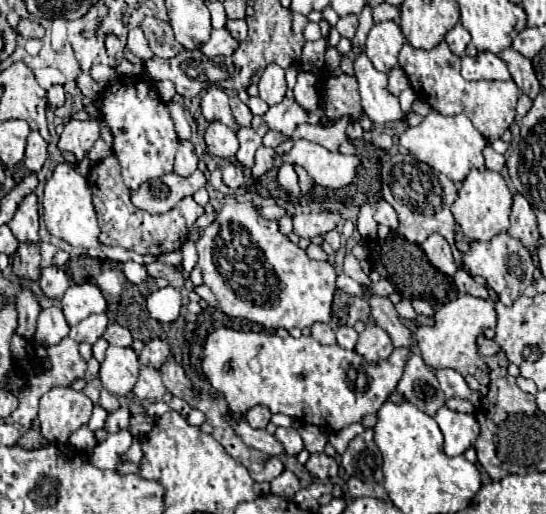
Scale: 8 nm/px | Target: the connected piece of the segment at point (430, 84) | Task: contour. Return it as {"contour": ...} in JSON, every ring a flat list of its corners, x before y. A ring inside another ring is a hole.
{"contour":[[444,40,432,50,418,50,410,44,404,44,398,56,398,62,400,62,400,68,406,72,418,100,428,102,432,110,444,116,454,116,460,112,468,114,472,124,480,130,480,134,486,136,488,142,498,140,516,118,516,100,520,96,520,90,514,84,514,80,506,80,506,82,464,80,460,74,460,58,450,52]]}

